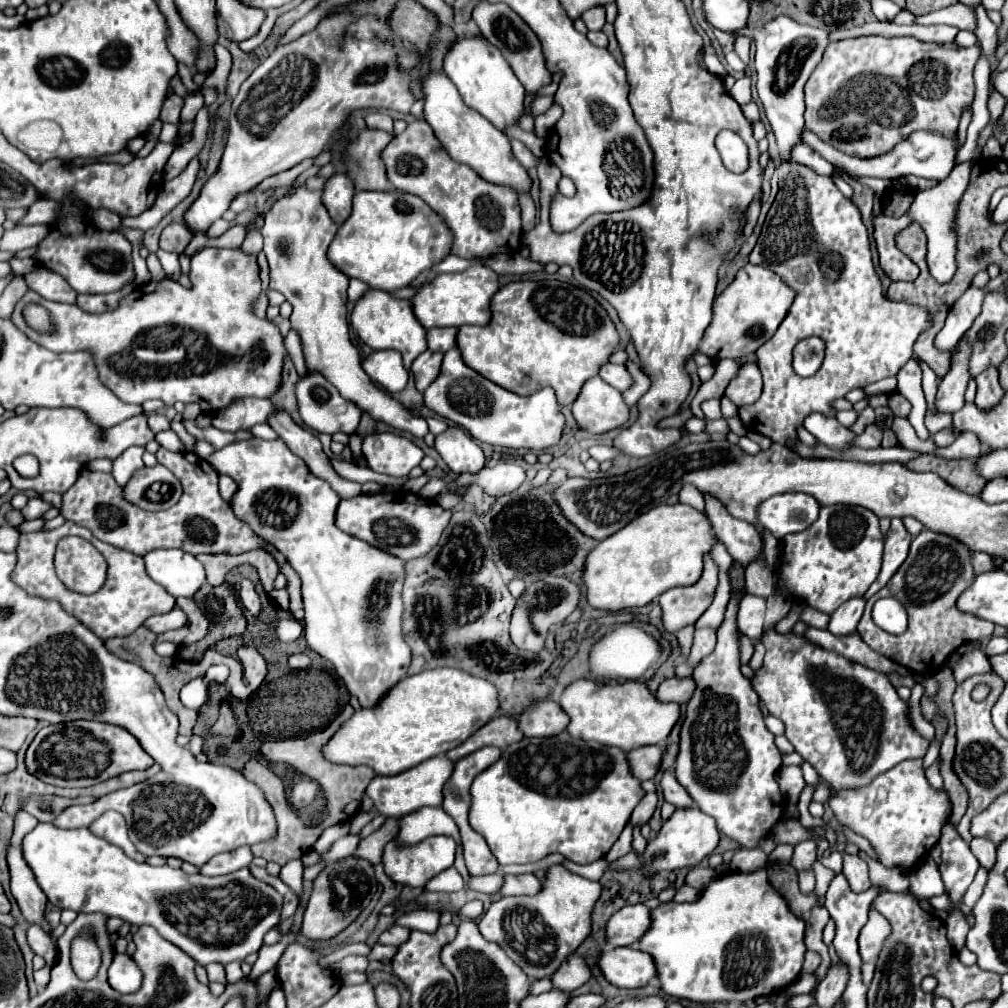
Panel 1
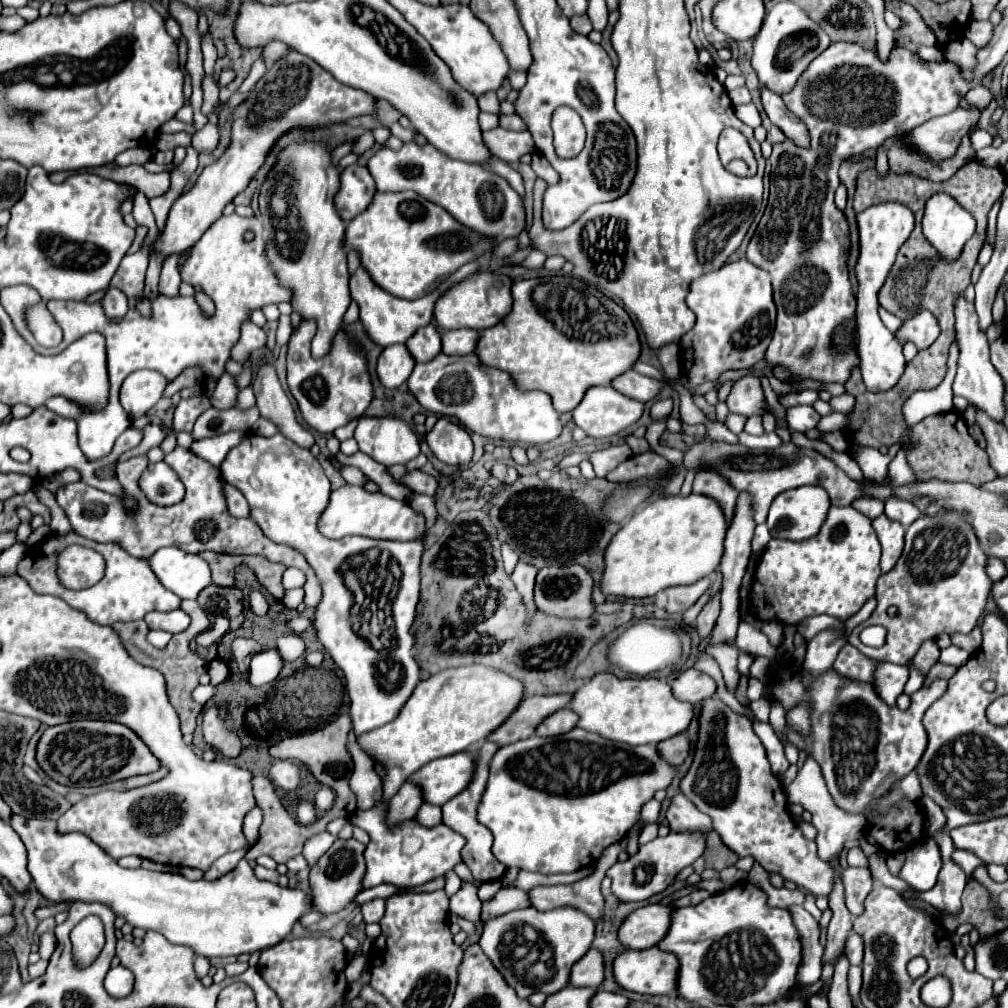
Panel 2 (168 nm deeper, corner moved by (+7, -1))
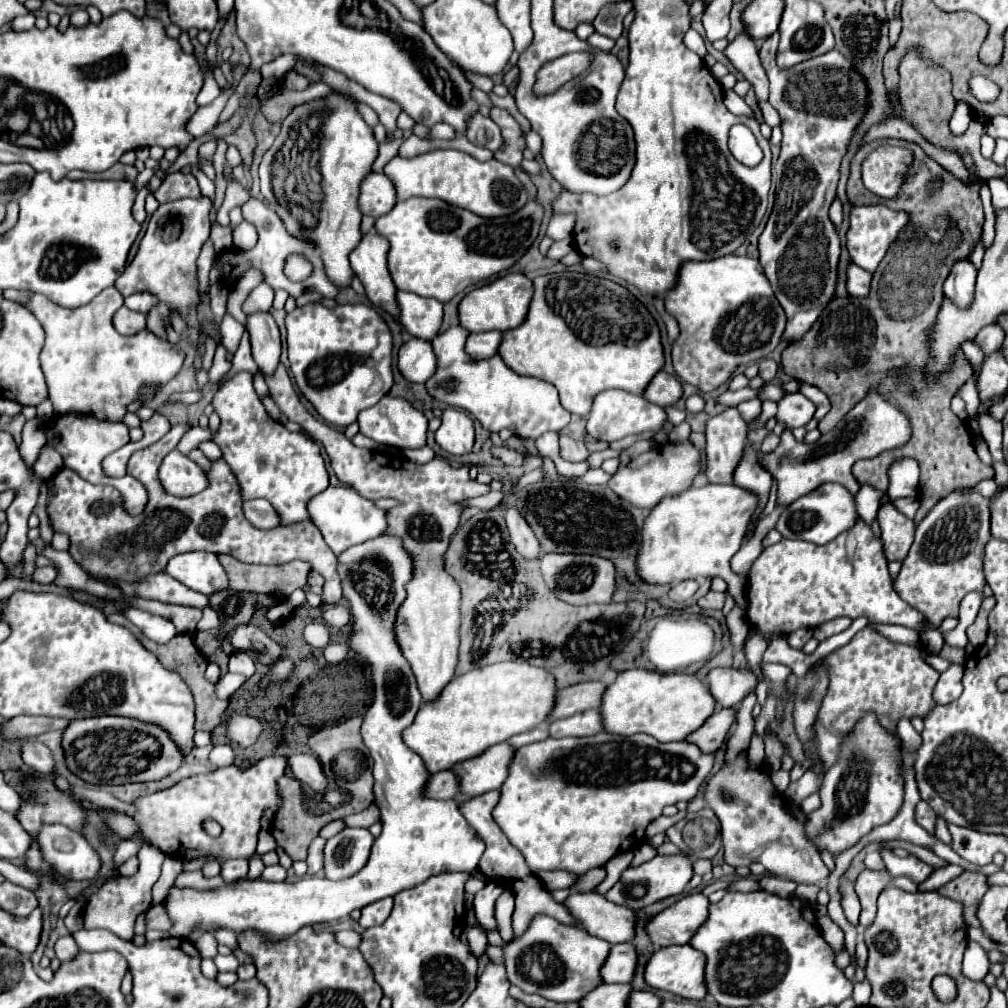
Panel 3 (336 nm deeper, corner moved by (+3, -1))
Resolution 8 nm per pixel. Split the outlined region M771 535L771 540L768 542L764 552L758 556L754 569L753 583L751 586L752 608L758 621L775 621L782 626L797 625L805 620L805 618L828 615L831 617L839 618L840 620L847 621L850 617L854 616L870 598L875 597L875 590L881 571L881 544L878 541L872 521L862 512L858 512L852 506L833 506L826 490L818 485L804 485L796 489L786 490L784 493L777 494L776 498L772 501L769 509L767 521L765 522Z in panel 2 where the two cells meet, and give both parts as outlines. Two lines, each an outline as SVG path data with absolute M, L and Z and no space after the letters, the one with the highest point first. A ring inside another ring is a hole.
M804 485L777 494L765 522L771 539L803 541L813 538L821 530L831 506L828 492L818 485Z
M831 506L828 511L827 517L821 530L813 538L803 541L793 541L786 539L771 539L768 542L764 552L758 556L756 560L756 565L754 569L753 583L751 586L751 596L752 596L752 608L754 608L754 614L758 621L775 621L782 626L797 625L805 620L805 618L818 616L818 615L828 615L831 617L839 618L840 620L847 621L850 617L854 616L863 606L866 604L866 601L870 598L875 597L875 590L878 583L880 575L883 573L881 571L881 544L878 541L874 527L872 527L872 521L862 512L858 512L852 506Z

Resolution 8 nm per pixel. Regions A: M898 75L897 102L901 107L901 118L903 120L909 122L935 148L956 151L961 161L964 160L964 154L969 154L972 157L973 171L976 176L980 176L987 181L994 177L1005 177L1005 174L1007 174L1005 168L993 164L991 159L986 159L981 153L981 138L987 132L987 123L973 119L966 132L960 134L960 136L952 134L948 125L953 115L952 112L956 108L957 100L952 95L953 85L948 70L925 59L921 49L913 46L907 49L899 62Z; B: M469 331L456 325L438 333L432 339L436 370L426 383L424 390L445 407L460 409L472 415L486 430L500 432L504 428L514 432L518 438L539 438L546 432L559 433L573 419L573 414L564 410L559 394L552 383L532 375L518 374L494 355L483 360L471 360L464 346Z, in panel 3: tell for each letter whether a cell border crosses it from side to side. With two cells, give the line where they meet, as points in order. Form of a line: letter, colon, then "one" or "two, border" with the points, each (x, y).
A: one
B: one

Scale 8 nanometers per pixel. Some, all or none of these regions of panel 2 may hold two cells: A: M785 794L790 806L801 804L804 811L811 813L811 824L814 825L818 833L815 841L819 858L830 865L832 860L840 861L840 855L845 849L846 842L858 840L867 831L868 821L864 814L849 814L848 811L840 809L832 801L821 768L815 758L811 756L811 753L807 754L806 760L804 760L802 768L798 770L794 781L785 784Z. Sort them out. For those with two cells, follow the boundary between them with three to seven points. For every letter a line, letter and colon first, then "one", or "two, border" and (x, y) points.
A: one

